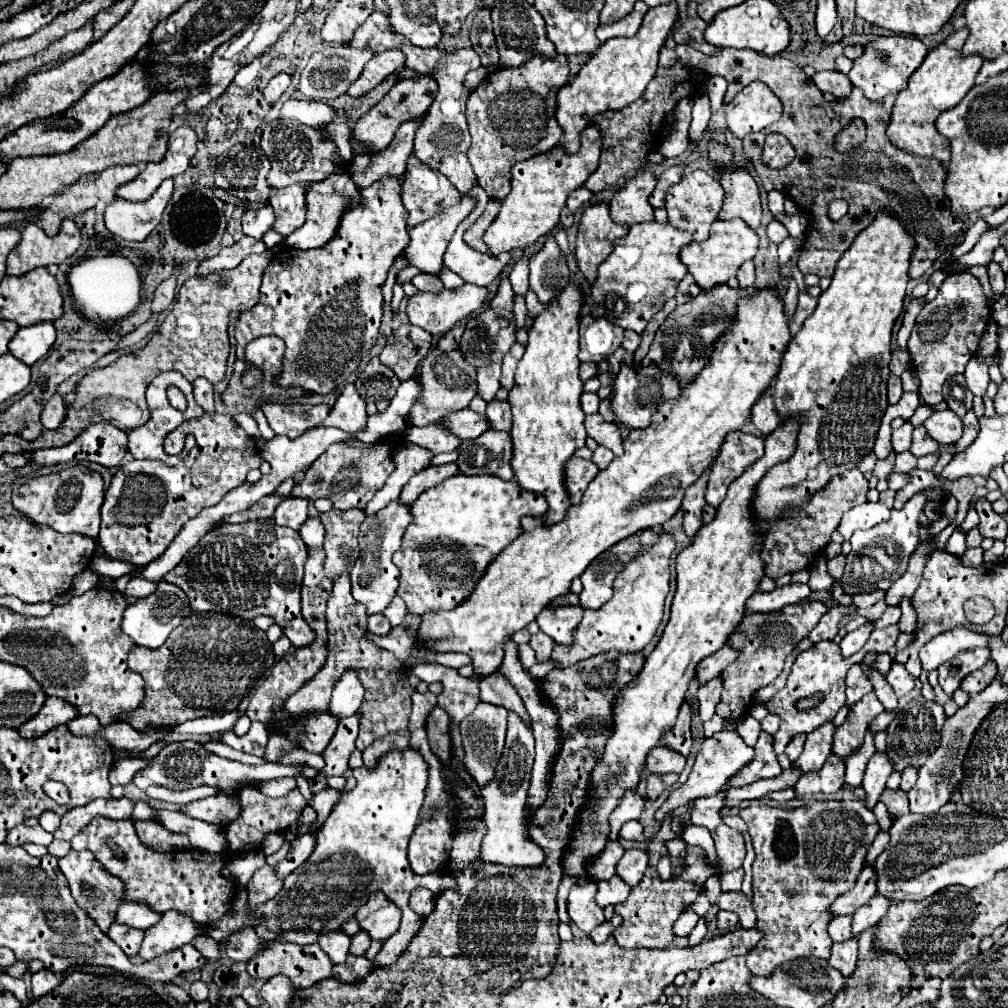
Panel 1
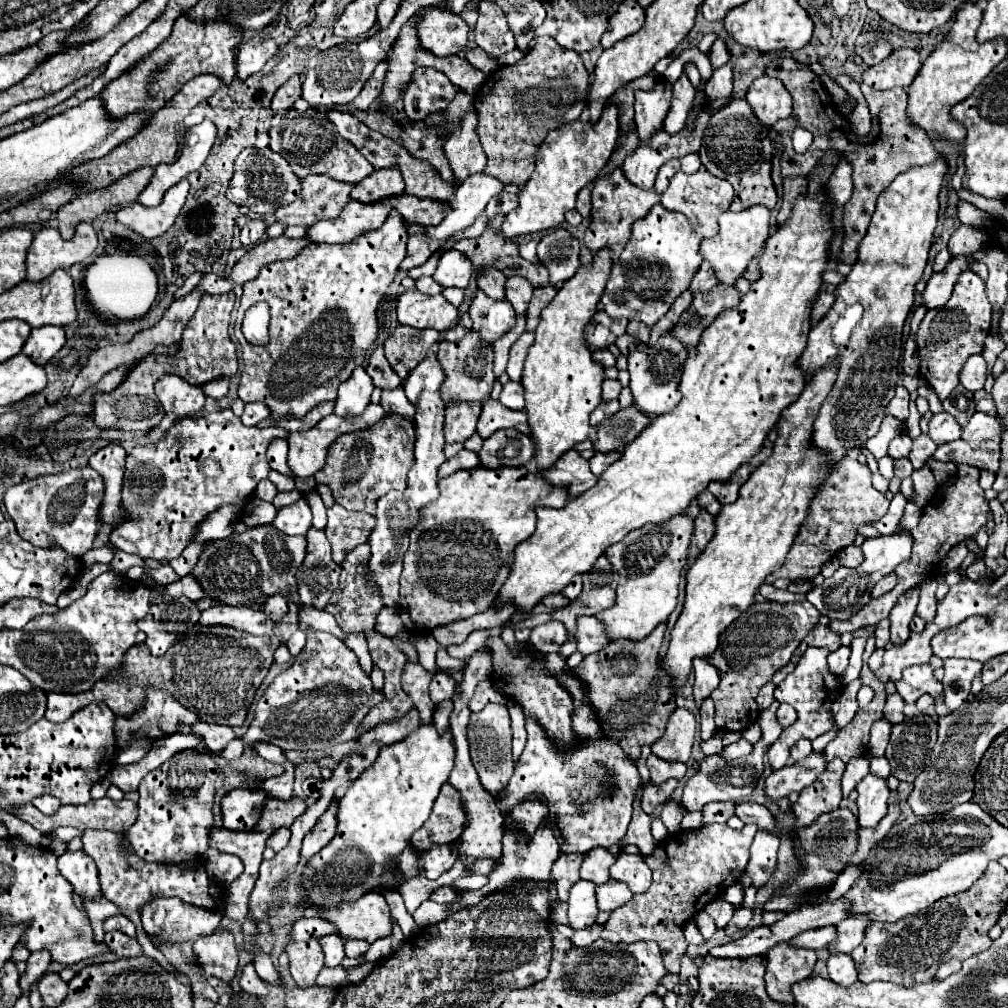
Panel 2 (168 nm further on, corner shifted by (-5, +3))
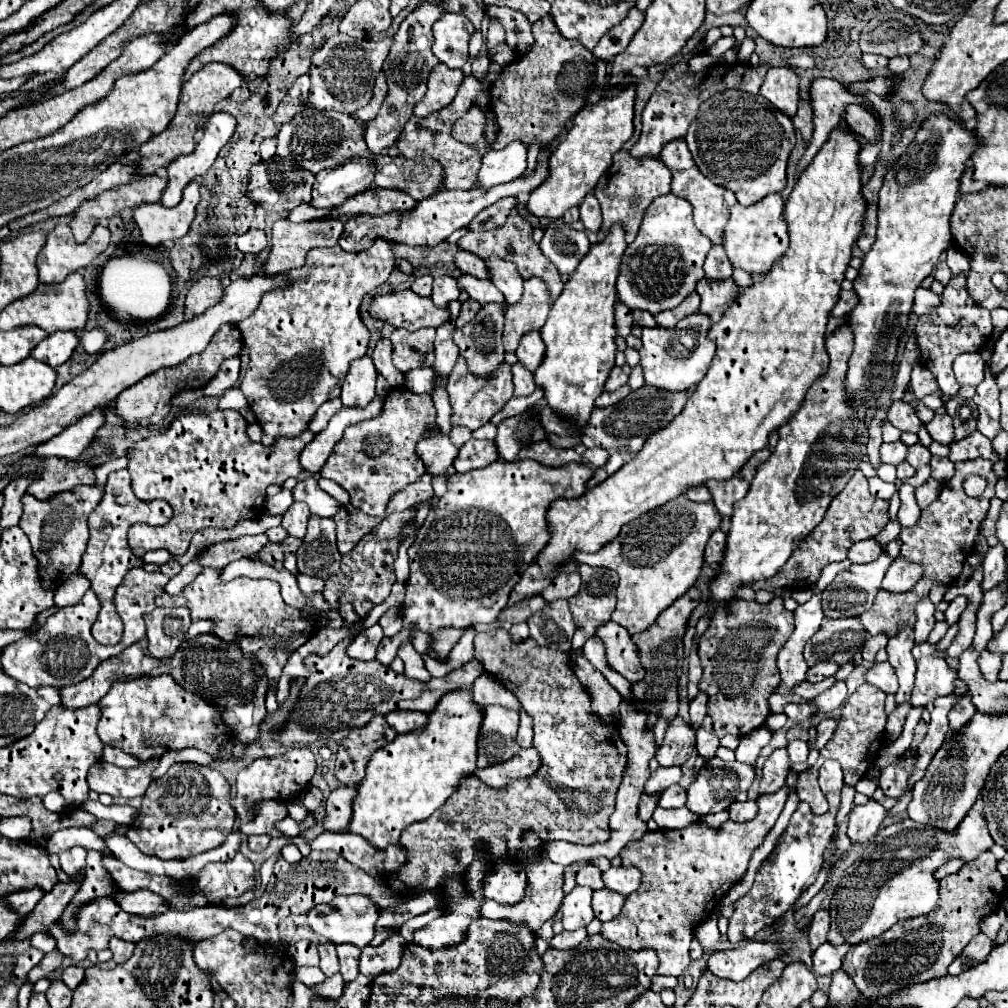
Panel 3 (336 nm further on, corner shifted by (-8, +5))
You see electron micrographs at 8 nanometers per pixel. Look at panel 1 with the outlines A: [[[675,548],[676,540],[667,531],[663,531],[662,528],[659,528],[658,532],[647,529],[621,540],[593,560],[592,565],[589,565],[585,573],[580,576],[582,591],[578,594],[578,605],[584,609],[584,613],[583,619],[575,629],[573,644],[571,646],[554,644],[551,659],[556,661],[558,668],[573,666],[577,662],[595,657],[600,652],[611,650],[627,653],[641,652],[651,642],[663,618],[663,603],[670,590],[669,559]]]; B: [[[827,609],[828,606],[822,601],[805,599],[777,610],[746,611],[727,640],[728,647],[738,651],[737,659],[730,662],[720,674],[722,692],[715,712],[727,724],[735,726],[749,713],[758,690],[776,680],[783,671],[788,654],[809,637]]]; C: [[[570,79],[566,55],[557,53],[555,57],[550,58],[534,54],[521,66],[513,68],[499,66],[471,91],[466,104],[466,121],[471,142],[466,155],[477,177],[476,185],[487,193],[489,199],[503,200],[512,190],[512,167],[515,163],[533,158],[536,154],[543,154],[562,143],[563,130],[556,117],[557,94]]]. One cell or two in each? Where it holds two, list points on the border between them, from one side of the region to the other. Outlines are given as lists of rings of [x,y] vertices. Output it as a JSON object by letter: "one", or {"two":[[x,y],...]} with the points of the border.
{"A":{"two":[[658,532],[656,539],[627,562],[616,575],[611,596],[596,609],[584,609]]},"B":"one","C":"one"}

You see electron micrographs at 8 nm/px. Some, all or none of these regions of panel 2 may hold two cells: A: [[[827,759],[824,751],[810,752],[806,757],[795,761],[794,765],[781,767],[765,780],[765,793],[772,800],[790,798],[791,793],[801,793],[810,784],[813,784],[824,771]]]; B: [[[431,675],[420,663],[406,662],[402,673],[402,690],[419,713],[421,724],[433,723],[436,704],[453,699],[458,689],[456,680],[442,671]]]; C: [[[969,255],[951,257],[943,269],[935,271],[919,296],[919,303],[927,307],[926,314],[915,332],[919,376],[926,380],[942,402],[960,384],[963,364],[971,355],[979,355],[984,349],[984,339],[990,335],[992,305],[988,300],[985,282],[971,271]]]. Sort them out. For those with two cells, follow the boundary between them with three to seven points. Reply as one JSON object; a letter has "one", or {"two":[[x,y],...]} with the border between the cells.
{"A":"one","B":{"two":[[433,675],[428,685],[428,691],[429,697],[435,704]]},"C":{"two":[[968,268],[955,280],[951,294],[945,304],[927,310]]}}

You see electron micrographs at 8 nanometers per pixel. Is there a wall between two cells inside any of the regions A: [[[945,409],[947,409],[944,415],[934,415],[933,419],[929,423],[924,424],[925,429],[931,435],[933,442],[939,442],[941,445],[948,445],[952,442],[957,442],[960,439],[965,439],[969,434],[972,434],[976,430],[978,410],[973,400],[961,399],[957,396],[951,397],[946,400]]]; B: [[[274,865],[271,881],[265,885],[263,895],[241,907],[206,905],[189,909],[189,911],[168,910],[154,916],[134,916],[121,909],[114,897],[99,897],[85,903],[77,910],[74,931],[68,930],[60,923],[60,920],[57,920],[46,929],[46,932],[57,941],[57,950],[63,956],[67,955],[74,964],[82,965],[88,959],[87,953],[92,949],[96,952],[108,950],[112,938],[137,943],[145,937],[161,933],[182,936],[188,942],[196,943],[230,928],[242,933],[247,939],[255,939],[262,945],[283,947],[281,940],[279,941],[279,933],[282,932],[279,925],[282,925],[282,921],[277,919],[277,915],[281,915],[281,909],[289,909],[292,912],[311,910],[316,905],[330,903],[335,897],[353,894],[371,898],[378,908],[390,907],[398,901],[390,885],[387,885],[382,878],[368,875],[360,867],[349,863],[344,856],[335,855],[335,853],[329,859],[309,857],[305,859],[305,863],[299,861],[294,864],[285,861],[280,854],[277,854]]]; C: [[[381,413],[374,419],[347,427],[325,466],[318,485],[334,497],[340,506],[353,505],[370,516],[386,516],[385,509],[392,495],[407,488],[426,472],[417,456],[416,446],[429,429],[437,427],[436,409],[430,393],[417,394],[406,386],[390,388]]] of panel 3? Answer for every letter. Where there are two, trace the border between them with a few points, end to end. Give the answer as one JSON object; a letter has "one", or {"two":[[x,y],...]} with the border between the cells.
{"A":{"two":[[946,412],[951,419],[954,441]]},"B":"one","C":{"two":[[321,476],[334,480],[349,496],[350,503]]}}

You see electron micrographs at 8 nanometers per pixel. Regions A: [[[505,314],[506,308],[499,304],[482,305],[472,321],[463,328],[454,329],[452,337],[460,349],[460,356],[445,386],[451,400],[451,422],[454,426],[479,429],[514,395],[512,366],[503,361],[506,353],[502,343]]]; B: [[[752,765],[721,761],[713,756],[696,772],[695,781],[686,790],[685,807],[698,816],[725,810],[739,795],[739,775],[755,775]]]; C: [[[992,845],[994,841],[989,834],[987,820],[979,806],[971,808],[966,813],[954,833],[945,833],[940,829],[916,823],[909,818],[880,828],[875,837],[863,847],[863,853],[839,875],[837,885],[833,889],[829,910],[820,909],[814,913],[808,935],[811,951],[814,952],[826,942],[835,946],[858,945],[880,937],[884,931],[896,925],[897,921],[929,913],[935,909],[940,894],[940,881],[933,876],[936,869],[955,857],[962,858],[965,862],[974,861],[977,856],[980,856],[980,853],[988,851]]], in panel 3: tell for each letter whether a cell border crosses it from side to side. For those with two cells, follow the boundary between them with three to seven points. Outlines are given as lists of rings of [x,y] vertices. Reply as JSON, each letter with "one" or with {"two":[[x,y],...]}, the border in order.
{"A":{"two":[[460,356],[464,359],[468,369],[475,375],[489,375],[502,360]]},"B":"one","C":{"two":[[828,910],[829,927],[826,933],[826,941]]}}

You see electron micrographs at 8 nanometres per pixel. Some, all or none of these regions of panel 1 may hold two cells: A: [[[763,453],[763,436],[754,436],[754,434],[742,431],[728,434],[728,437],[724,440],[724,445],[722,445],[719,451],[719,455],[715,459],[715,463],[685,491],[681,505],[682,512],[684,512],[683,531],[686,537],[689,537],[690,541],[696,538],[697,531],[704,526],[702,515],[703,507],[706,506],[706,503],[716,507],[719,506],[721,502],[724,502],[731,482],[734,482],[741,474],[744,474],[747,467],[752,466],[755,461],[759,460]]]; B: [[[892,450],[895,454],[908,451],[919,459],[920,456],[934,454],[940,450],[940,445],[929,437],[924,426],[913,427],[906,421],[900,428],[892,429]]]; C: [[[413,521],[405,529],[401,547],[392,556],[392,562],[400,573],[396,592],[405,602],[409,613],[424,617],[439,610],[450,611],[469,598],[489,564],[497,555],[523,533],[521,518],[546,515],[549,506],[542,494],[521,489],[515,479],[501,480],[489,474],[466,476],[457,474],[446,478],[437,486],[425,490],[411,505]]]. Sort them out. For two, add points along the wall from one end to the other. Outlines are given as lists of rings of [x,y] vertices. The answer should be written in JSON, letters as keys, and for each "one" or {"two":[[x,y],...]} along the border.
{"A":{"two":[[710,469],[705,482],[704,499],[706,502]]},"B":{"two":[[914,427],[911,432],[909,450]]},"C":"one"}

